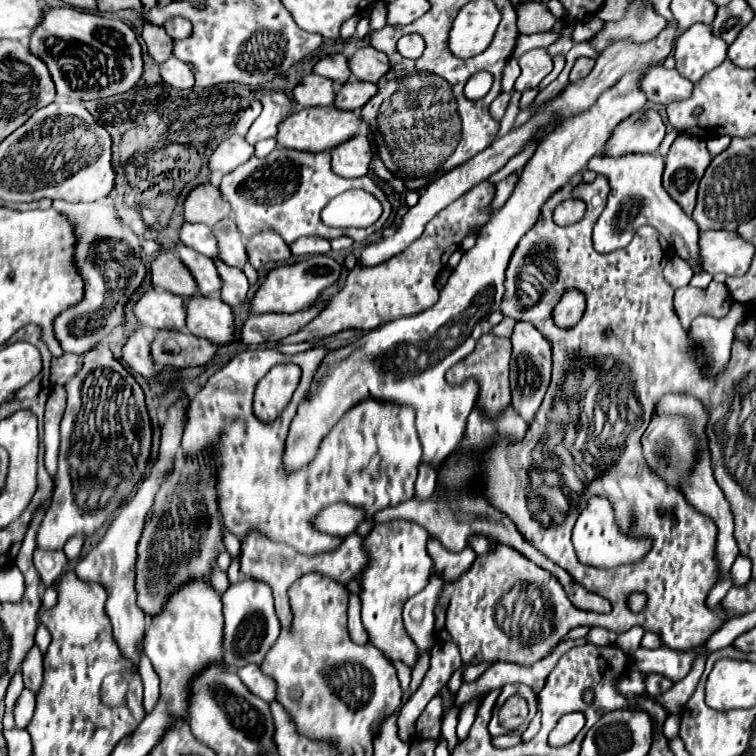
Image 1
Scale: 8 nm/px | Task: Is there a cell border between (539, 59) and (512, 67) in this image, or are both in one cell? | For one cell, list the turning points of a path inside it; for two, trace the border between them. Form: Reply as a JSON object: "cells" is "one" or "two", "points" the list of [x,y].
{"cells":"two","points":[[514,90],[515,82],[517,81],[517,78],[521,75],[521,69],[518,63],[518,59]]}

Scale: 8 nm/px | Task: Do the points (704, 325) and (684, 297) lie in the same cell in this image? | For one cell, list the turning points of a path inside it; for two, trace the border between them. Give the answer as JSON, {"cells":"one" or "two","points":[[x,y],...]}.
{"cells":"two","points":[[687,331],[690,331],[692,321],[699,316],[709,315],[723,319],[735,302]]}

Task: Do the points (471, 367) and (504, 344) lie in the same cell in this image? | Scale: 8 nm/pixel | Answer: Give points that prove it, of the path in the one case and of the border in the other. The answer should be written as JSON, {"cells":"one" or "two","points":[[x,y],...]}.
{"cells":"one","points":[[490,359]]}

